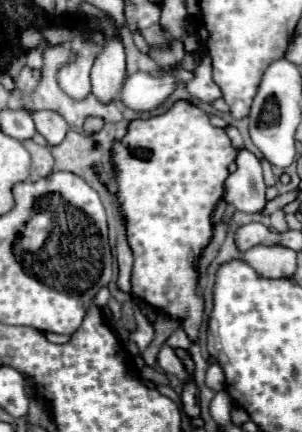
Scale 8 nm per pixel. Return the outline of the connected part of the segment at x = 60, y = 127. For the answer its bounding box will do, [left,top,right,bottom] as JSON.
[31,110,69,146]

